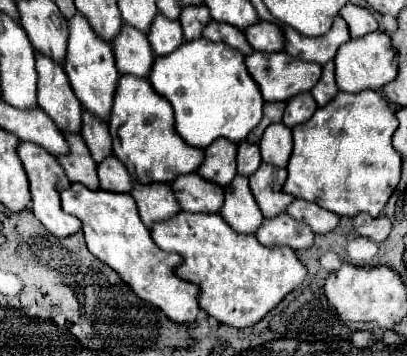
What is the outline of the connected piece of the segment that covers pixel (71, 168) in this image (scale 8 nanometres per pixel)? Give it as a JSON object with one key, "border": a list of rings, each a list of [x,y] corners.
{"border":[[[64,132],[66,142],[70,146],[70,152],[66,156],[58,156],[58,162],[62,164],[66,176],[70,182],[80,182],[90,190],[98,190],[98,174],[96,174],[96,164],[82,140],[80,134]]]}

